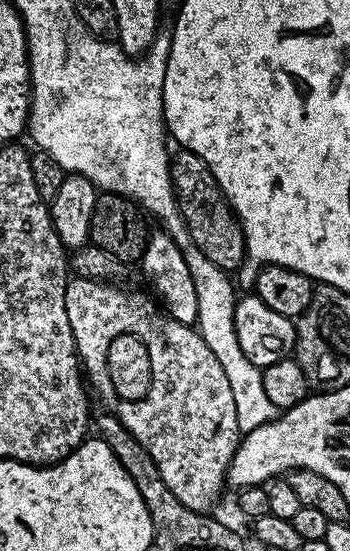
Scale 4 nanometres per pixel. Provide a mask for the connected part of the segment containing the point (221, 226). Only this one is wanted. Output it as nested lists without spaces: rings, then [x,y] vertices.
[[[188,149],[173,152],[170,157],[172,167],[172,190],[176,192],[176,202],[182,211],[182,219],[190,231],[190,239],[214,263],[214,267],[225,271],[239,270],[245,264],[248,251],[248,240],[236,218],[224,193],[218,187],[210,167],[206,167],[204,160],[194,155]]]

